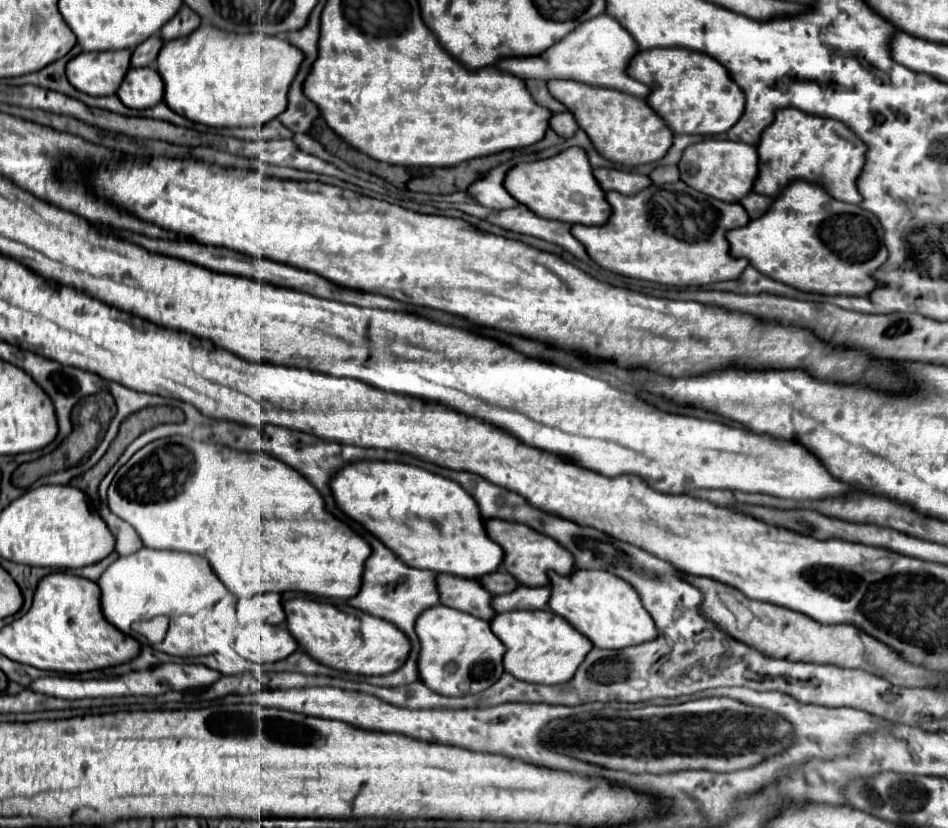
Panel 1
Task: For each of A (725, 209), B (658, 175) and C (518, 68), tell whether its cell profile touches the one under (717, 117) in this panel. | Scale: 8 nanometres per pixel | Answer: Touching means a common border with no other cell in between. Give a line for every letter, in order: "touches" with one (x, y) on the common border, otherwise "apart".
A: apart
B: apart
C: touches (637, 79)

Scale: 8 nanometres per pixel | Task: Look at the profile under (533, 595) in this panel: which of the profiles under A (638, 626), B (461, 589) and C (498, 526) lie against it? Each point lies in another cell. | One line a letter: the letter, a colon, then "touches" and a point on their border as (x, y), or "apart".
A: touches (550, 596)
B: touches (492, 605)
C: touches (535, 586)

